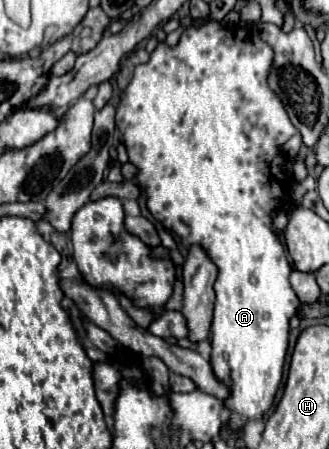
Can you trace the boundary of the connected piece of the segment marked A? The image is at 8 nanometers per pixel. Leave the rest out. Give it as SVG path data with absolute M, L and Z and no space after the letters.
M207 20L207 22L203 22L203 26L187 28L181 34L179 44L173 46L173 48L167 46L167 42L157 44L157 48L151 52L149 62L139 64L135 68L129 86L121 92L121 100L119 100L117 116L115 116L117 128L121 132L125 148L127 148L129 162L137 168L135 180L147 196L147 208L153 214L153 218L159 220L171 234L177 234L185 248L191 248L195 244L201 246L219 270L217 280L215 280L215 312L213 312L213 328L211 328L211 348L213 348L211 364L213 364L215 376L221 382L225 382L227 388L231 390L231 398L225 402L225 406L231 410L231 422L229 422L231 428L241 428L245 424L245 420L263 416L269 410L269 406L273 404L275 392L277 392L281 376L283 376L283 364L285 364L285 354L287 354L287 338L289 338L289 320L291 320L291 316L297 314L297 310L301 306L301 302L295 296L295 292L291 288L291 282L289 282L289 276L291 276L293 268L287 260L285 246L279 240L279 234L273 230L273 212L281 202L285 202L285 198L291 192L291 184L293 184L291 174L285 170L287 160L285 160L281 148L297 130L291 124L281 100L277 98L277 94L267 84L271 66L273 66L273 48L261 38L259 30L255 30L255 28L229 28L229 26L221 26L221 22L217 22L217 20Z

